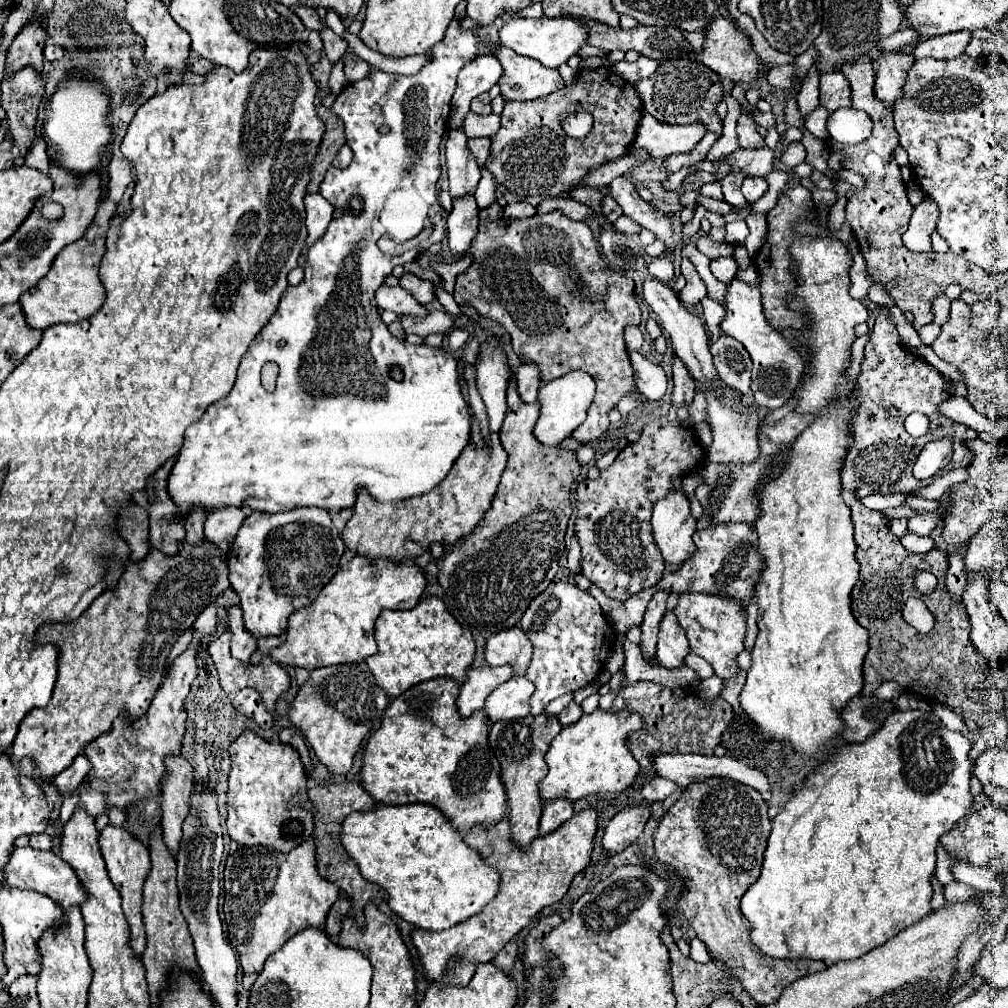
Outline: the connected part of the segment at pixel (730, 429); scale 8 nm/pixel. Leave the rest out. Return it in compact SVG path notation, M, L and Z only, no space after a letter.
M705 391L709 425L713 427L713 445L707 449L707 459L715 463L753 463L761 453L757 417L735 417L715 395L717 391Z

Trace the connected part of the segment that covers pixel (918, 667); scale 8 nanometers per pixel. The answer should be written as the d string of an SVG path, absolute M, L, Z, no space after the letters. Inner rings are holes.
M859 501L851 503L855 541L857 541L857 563L861 565L859 583L853 589L853 613L857 621L869 631L869 653L863 665L865 687L861 695L873 695L873 691L885 683L895 681L903 689L923 695L931 701L939 701L963 715L983 711L981 703L969 699L973 689L991 671L991 665L977 657L973 645L969 645L969 617L965 609L957 609L945 587L947 557L939 549L931 549L925 555L913 555L905 551L901 541L889 533L887 519L879 511L863 507ZM919 571L931 571L939 583L931 595L921 595L913 587L913 575ZM909 597L925 597L927 607L935 617L935 627L931 633L923 635L901 617L901 609Z

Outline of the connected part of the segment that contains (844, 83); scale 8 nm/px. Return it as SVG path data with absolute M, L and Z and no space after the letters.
M841 71L833 73L823 73L821 75L821 85L819 85L819 101L821 105L833 113L843 107L851 107L851 89L849 81Z

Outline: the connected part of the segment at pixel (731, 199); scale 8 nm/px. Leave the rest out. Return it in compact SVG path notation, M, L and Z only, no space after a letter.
M735 171L735 173L727 175L723 181L719 181L721 187L723 187L725 201L727 201L729 205L733 205L733 207L747 207L747 201L745 201L745 197L741 195L741 189L739 189L741 183L743 183L743 179L747 179L747 175L745 175L743 171Z

